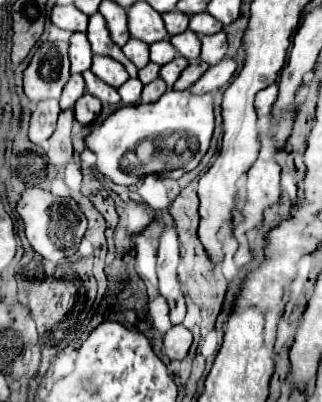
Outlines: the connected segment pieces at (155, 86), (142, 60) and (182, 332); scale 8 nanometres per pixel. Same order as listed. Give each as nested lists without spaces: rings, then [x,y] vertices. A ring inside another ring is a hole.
[[[158,77],[154,83],[148,83],[148,85],[144,85],[144,91],[142,91],[142,103],[154,103],[154,101],[158,101],[160,97],[162,97],[162,93],[166,91],[166,83]]]
[[[130,39],[130,41],[122,47],[122,51],[124,51],[124,55],[126,55],[138,69],[142,69],[142,67],[146,67],[146,65],[150,63],[150,59],[148,59],[148,45],[142,43],[142,41],[138,41],[138,39]]]
[[[172,325],[164,335],[164,349],[170,359],[184,359],[192,345],[192,333],[184,325]]]

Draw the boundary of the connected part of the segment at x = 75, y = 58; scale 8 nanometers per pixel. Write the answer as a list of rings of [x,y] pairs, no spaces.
[[[74,33],[70,37],[70,61],[72,61],[72,73],[84,73],[90,69],[92,51],[86,33]]]

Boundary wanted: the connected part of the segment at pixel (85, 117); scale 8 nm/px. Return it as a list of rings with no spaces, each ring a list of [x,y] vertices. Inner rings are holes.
[[[82,95],[82,99],[78,99],[78,105],[74,107],[76,121],[82,127],[88,127],[98,117],[98,113],[100,113],[100,103],[92,95]]]

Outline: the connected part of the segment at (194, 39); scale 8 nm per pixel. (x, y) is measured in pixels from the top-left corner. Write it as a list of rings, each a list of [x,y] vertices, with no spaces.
[[[186,29],[186,31],[180,33],[180,35],[170,37],[170,43],[172,43],[172,45],[176,47],[176,51],[178,51],[182,57],[186,57],[188,61],[194,61],[194,59],[200,57],[200,39],[198,39],[198,35],[196,35],[194,31],[190,31],[190,29]]]

